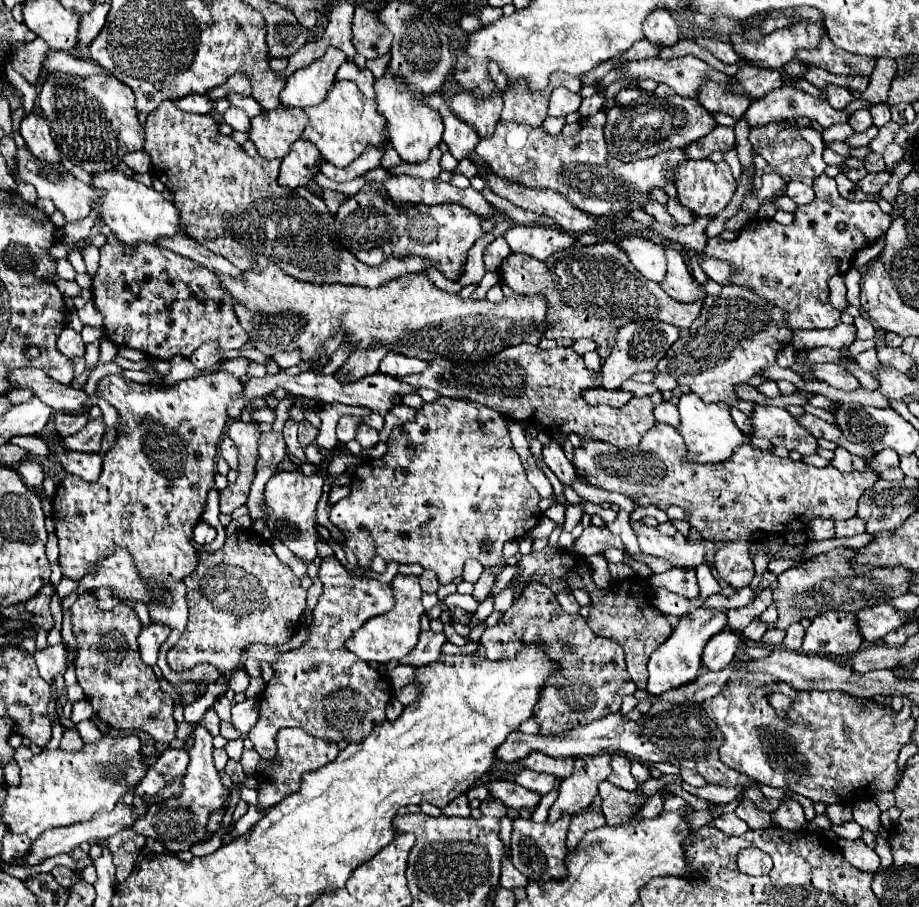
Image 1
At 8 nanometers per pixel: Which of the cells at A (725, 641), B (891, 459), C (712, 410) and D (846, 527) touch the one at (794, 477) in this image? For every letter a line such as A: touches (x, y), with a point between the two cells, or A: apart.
A: apart
B: touches (874, 471)
C: touches (717, 462)
D: touches (844, 519)

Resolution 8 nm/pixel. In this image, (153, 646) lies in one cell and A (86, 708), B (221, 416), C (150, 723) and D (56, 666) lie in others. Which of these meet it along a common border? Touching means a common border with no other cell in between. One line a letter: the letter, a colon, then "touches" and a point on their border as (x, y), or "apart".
A: apart
B: touches (168, 635)
C: touches (139, 650)
D: apart

